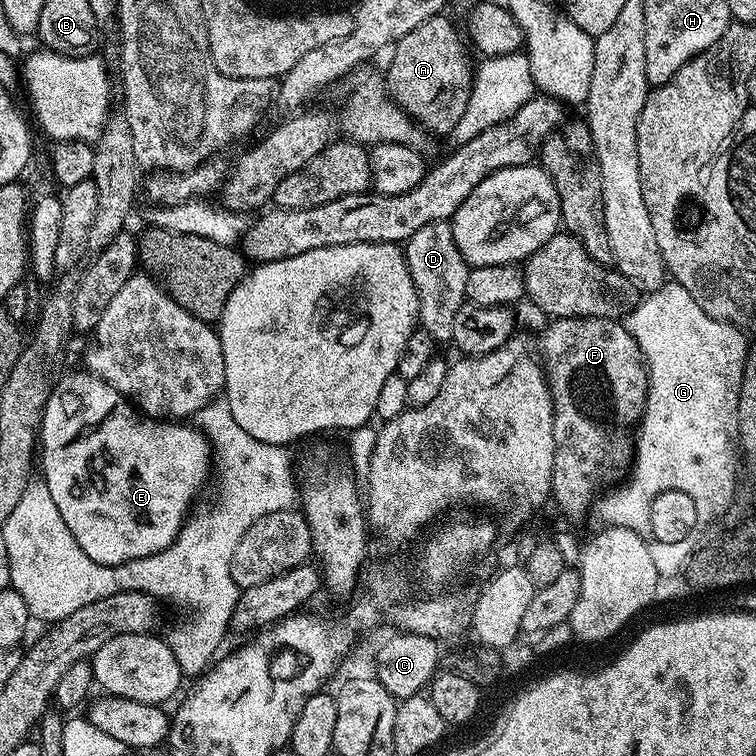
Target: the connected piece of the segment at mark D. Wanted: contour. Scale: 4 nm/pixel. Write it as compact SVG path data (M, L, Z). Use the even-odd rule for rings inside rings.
M447 220L430 222L430 226L414 230L402 251L408 273L414 282L414 290L418 290L418 320L423 331L428 332L439 343L451 341L454 318L460 307L466 303L466 278L470 271L469 264L462 258L454 242L451 223Z

